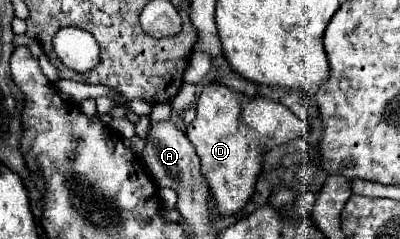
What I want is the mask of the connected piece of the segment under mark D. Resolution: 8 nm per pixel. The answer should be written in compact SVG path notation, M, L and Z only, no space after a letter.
M210 83L204 87L196 105L196 119L188 125L188 139L200 157L200 171L208 181L210 195L216 203L218 217L230 217L244 209L244 205L254 195L254 185L260 173L264 153L276 145L286 145L288 141L306 139L310 133L310 123L296 117L288 107L274 103L266 97L254 99L238 95L220 83Z

